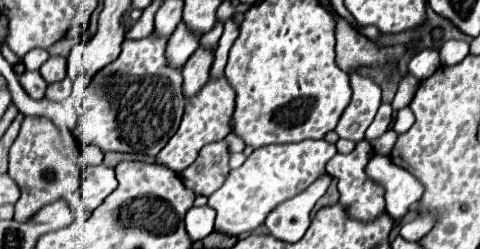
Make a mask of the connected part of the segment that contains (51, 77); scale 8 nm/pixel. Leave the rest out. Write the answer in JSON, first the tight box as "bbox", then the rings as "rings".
{"bbox":[39,57,67,85],"rings":[[[51,57],[49,61],[43,63],[43,67],[39,69],[39,73],[41,73],[41,77],[45,79],[47,85],[63,81],[63,77],[67,73],[67,61],[63,57]]]}

